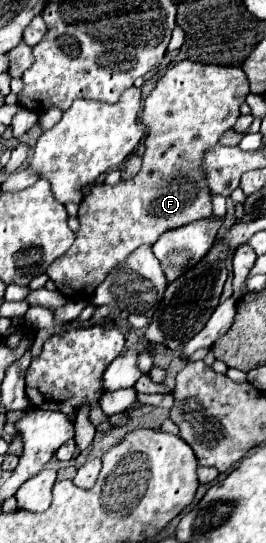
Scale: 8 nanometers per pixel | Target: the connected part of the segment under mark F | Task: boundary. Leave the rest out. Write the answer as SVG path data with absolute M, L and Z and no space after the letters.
M182 60L168 68L144 100L140 114L140 124L148 128L140 172L116 186L92 186L78 210L80 230L74 244L46 270L66 300L90 300L112 268L120 266L136 248L154 246L168 228L212 216L212 192L208 192L202 166L204 154L218 146L222 134L234 126L248 92L248 78L240 66Z

